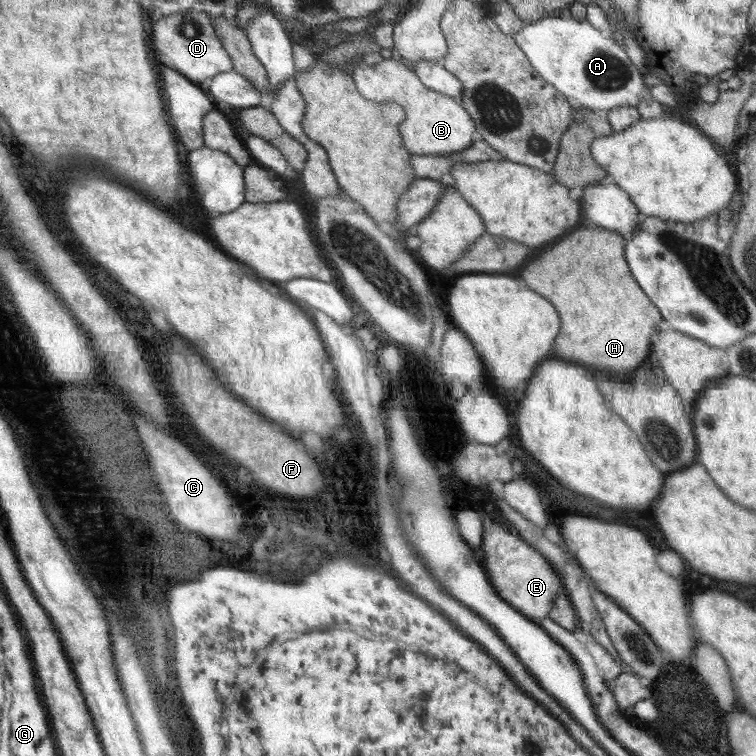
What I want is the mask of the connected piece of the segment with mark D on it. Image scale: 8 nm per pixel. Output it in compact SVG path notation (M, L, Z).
M185 10L184 13L162 17L152 22L154 34L154 54L168 67L185 76L190 82L204 82L213 79L216 74L232 71L233 60L225 50L221 38L217 35L212 17L202 11Z

